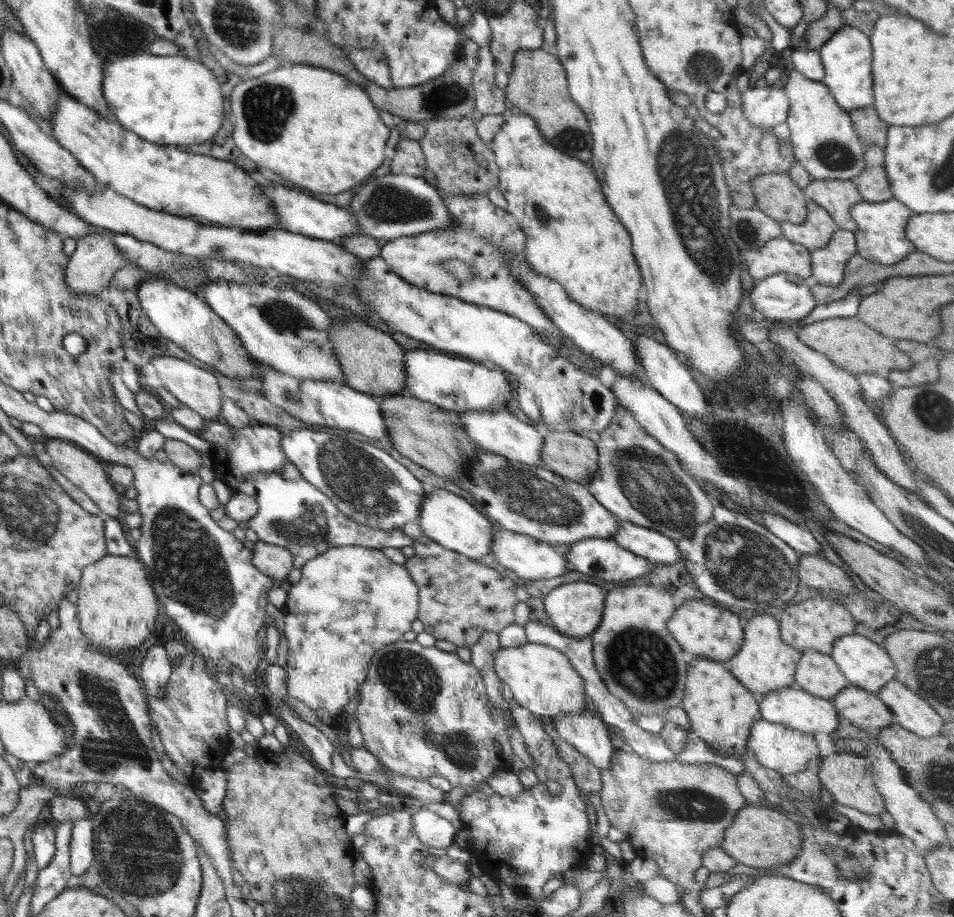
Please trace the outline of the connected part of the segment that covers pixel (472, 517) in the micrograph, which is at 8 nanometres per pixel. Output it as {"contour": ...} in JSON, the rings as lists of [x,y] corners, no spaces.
{"contour":[[[443,488],[426,493],[423,498],[419,518],[422,534],[448,550],[455,550],[459,554],[476,561],[489,561],[488,555],[492,550],[493,528],[488,518],[482,515],[465,498],[452,494]]]}

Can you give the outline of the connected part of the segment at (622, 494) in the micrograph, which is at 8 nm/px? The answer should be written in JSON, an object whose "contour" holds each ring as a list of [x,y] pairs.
{"contour":[[[618,402],[611,423],[595,439],[595,443],[599,452],[598,470],[586,486],[592,496],[619,521],[626,520],[656,530],[678,543],[683,538],[690,538],[698,525],[712,518],[712,503],[704,490],[692,480],[691,474],[682,467],[677,456],[651,437],[643,426],[636,422],[632,414]]]}

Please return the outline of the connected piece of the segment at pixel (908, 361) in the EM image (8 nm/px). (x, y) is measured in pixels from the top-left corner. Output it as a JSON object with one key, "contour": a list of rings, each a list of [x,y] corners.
{"contour":[[[838,317],[804,324],[795,328],[797,337],[806,346],[825,354],[832,363],[851,373],[878,373],[886,378],[891,370],[904,370],[914,366],[915,357],[910,357],[893,345],[893,339],[880,334],[856,317]]]}

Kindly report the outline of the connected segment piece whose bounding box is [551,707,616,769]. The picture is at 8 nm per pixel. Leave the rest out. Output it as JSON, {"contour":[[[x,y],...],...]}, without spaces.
{"contour":[[[592,707],[580,714],[559,714],[554,716],[551,725],[561,738],[574,746],[580,754],[583,754],[590,764],[599,769],[611,767],[616,748],[610,741],[608,724],[598,716]]]}

